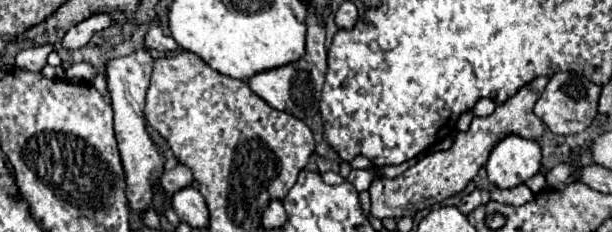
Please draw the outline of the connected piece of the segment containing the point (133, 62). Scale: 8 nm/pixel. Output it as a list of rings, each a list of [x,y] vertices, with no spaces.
[[[137,48],[129,56],[109,58],[105,62],[107,92],[111,96],[111,108],[115,112],[115,136],[119,142],[121,162],[127,174],[127,198],[133,212],[141,212],[151,206],[151,184],[159,178],[159,172],[163,168],[163,156],[153,144],[151,136],[147,134],[145,118],[143,118],[151,68],[153,68],[153,56],[145,48]]]

